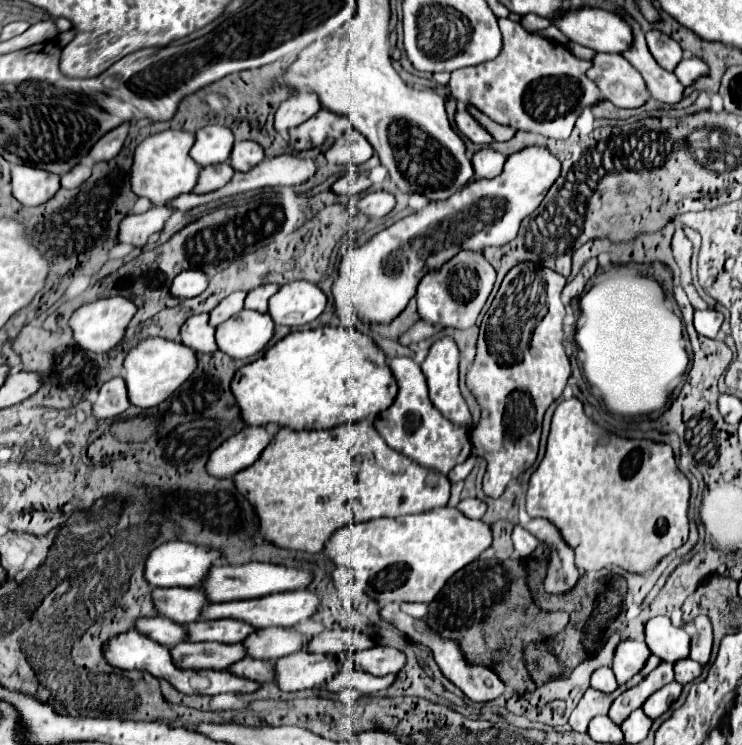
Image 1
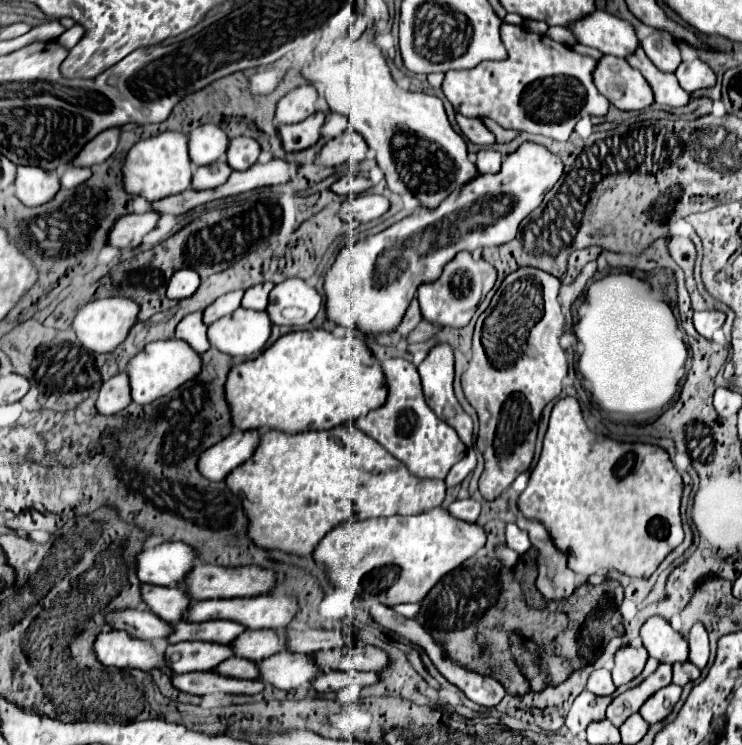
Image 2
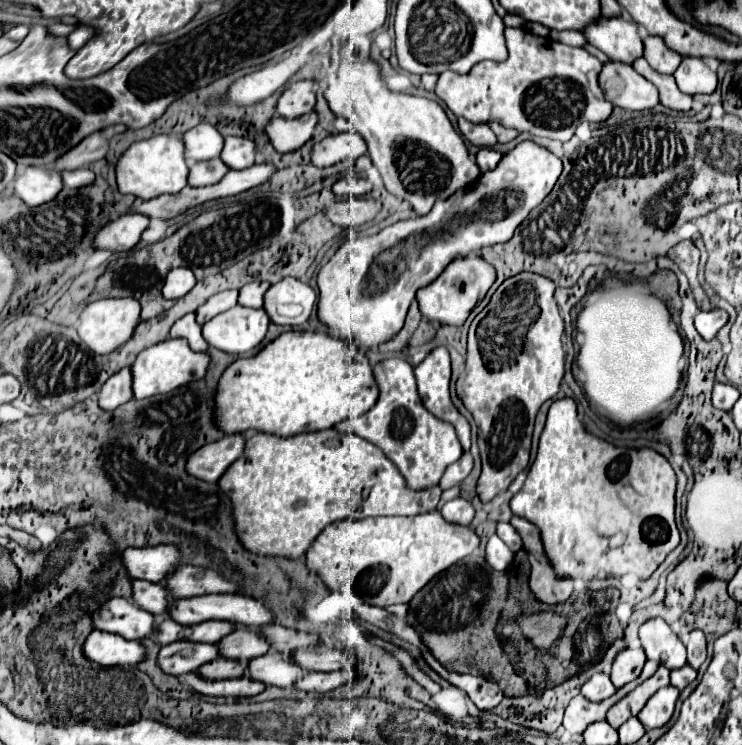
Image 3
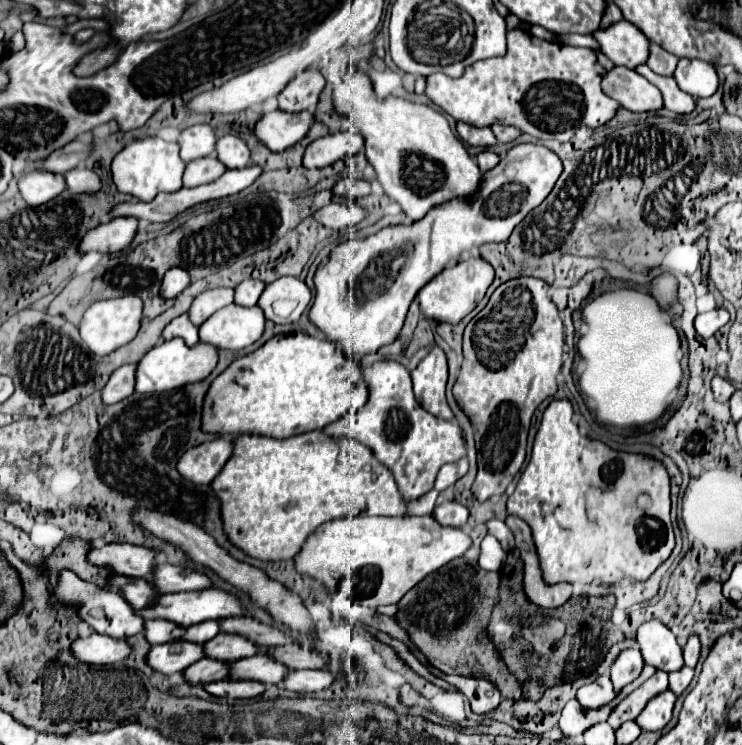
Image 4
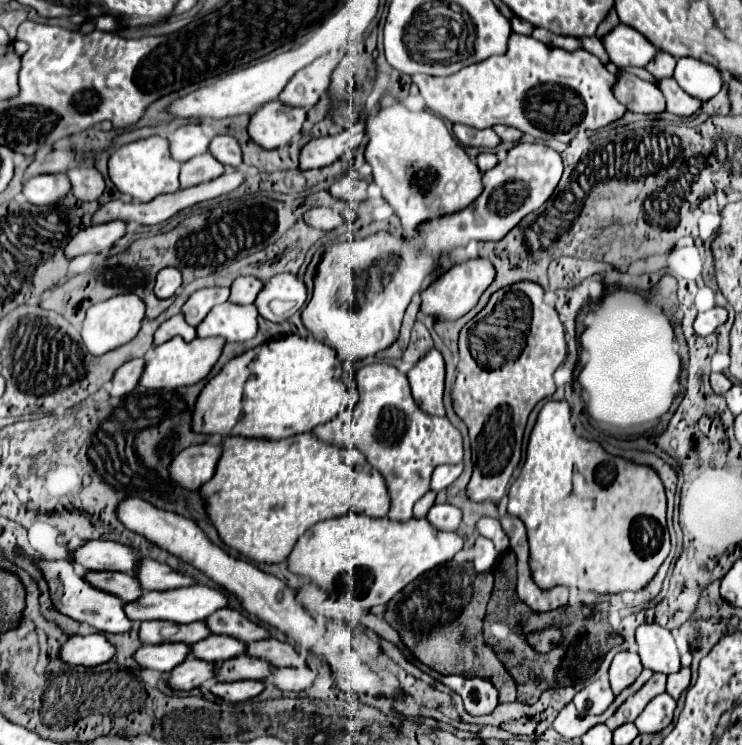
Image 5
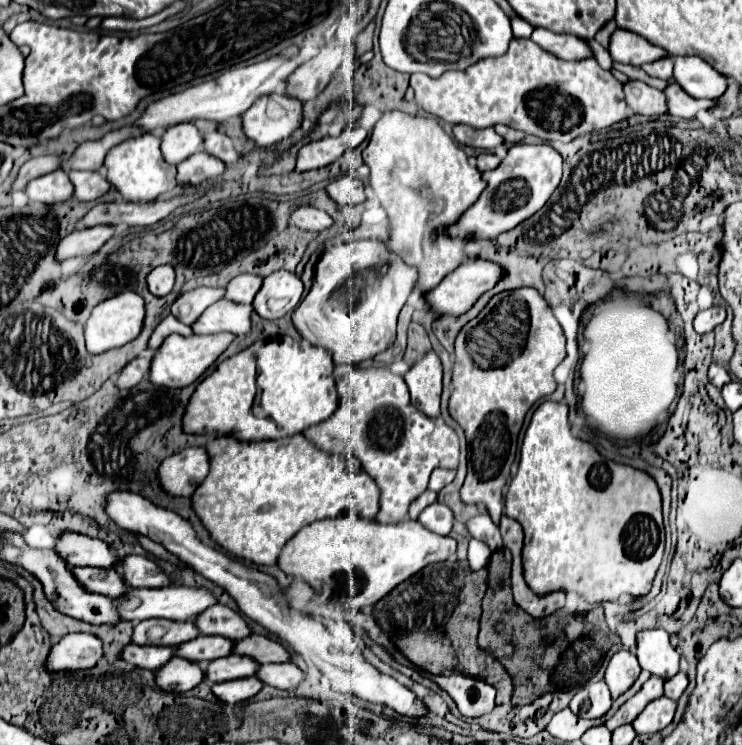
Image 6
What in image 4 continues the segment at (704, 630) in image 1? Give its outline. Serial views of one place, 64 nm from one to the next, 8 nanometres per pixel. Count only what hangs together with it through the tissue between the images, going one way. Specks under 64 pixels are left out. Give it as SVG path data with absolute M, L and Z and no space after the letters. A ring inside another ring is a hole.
M690 636L688 644L684 648L684 666L694 668L696 662L698 662L698 656L700 656L700 642L698 642L696 636Z

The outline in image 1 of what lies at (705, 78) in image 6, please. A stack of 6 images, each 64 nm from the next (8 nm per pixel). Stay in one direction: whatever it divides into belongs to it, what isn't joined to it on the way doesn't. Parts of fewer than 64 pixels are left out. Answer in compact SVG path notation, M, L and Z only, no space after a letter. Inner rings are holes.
M690 58L690 60L682 60L682 62L676 66L674 74L678 76L678 80L680 80L682 86L692 86L698 78L708 76L710 70L708 70L708 64L702 62L700 58Z

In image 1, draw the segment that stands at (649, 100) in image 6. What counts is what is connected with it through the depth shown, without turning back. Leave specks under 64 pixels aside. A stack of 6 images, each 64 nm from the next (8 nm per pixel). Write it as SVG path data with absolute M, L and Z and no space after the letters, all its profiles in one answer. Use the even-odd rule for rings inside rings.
M596 54L588 78L594 80L602 96L618 108L640 108L646 104L646 82L624 56Z

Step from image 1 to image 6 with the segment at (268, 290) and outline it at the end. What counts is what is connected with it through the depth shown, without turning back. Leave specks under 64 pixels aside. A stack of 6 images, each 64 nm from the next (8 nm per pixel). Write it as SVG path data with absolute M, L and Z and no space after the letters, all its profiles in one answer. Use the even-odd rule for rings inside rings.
M240 274L226 286L226 298L238 304L252 304L256 292L262 286L262 278L254 274Z

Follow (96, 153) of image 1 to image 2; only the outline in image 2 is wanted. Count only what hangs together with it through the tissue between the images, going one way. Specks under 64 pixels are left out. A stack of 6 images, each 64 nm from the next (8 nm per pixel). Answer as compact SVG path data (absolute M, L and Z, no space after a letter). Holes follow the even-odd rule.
M110 128L110 130L100 132L96 138L92 138L92 140L76 154L76 158L72 160L72 166L92 166L92 164L104 162L104 160L116 150L118 134L120 134L118 128Z

